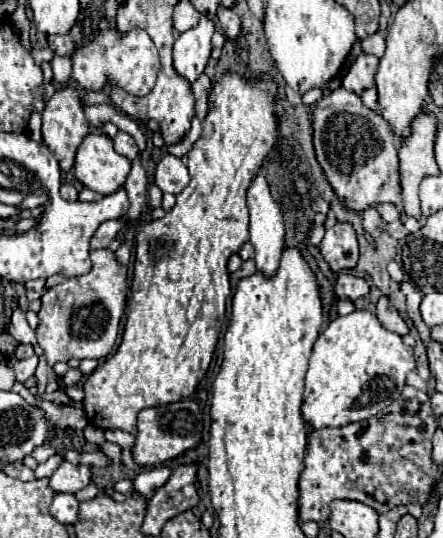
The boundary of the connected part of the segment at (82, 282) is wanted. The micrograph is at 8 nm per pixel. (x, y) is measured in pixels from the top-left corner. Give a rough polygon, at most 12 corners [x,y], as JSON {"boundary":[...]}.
{"boundary":[[92,250],[88,274],[42,296],[34,332],[48,366],[106,358],[126,268]]}

